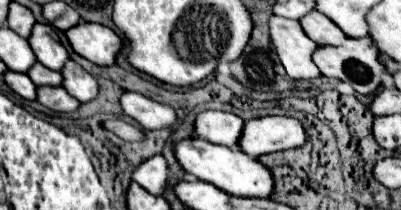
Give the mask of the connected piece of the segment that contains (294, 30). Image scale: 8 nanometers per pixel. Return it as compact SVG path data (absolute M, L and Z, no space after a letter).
M270 16L268 32L280 64L292 80L310 80L320 76L318 68L312 64L312 52L318 46L316 42L308 40L308 36L304 36L298 20Z

